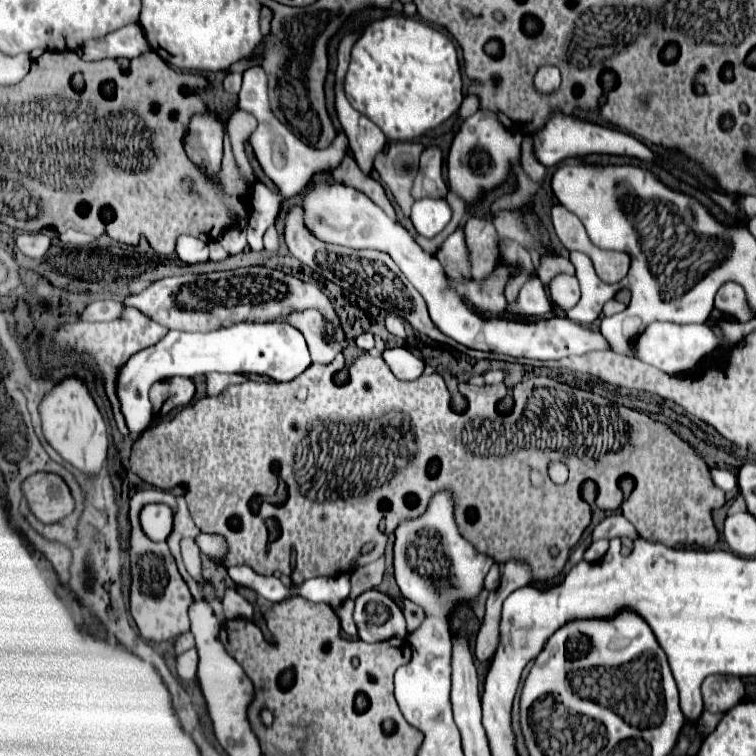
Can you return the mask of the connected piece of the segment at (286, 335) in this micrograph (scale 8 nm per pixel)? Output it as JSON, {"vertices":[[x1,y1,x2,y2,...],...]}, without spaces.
{"vertices":[[238,323,238,325,232,325,230,329,218,329,218,331,210,331,210,333,168,331,168,335,160,343,156,343,148,349,142,349,140,353,134,353,120,367,118,377,116,377,116,395,120,399,120,411,126,419,126,427,130,431,130,435,138,435,144,429,148,429,150,423,152,423,152,403,150,403,148,391,156,381,160,381,164,377,172,377,172,375,194,377,194,375,204,375,204,373,210,373,210,371,218,371,218,373,268,375,270,379,284,383,284,381,296,379,308,367,310,367,310,353,308,353,306,339,290,323]]}

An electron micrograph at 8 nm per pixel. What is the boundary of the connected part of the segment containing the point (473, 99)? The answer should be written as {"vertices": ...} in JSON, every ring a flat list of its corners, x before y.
{"vertices":[[468,95,468,97,464,99,462,107,460,107,460,117,466,119,466,117,474,115,478,109,480,109,480,99,478,99,476,95]]}

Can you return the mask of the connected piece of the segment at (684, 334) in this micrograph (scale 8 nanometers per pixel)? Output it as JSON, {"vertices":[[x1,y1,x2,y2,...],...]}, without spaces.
{"vertices":[[652,323,648,325,646,333,638,339,638,359,668,373,668,375,682,375,696,367,696,363,712,353,718,347,718,339,714,329,708,323,702,325,678,325,678,323]]}

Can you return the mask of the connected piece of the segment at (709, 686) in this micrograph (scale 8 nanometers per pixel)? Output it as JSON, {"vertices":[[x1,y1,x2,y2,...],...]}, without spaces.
{"vertices":[[710,675,702,683,704,705,706,709,714,709,714,713,726,713,734,705,738,705,744,695,744,683,734,675]]}

